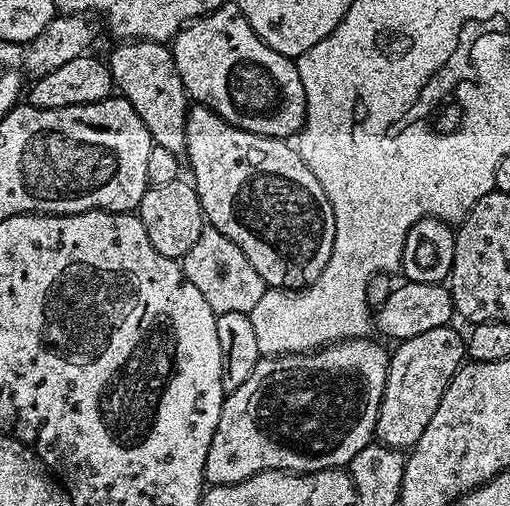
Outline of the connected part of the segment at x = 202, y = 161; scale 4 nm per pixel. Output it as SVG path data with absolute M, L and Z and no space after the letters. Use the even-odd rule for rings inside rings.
M204 104L187 109L185 146L185 160L191 163L189 176L197 190L206 223L240 247L267 288L298 290L312 284L321 270L325 270L329 254L333 254L335 219L333 206L329 206L329 198L325 198L325 190L321 190L321 182L317 182L313 170L305 166L298 147L277 136L241 130Z

